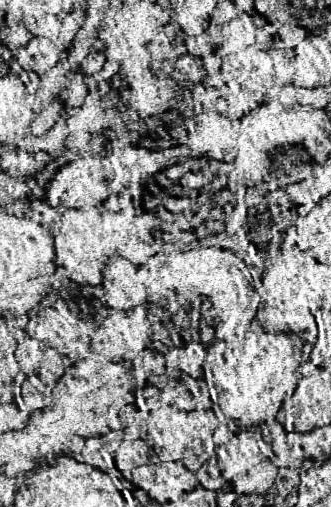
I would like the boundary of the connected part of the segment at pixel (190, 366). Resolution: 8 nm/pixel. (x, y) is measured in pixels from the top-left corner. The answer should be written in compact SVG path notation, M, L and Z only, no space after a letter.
M185 347L185 349L181 349L181 353L179 353L181 371L191 375L191 377L201 377L203 375L203 369L201 369L203 357L205 357L203 347Z

